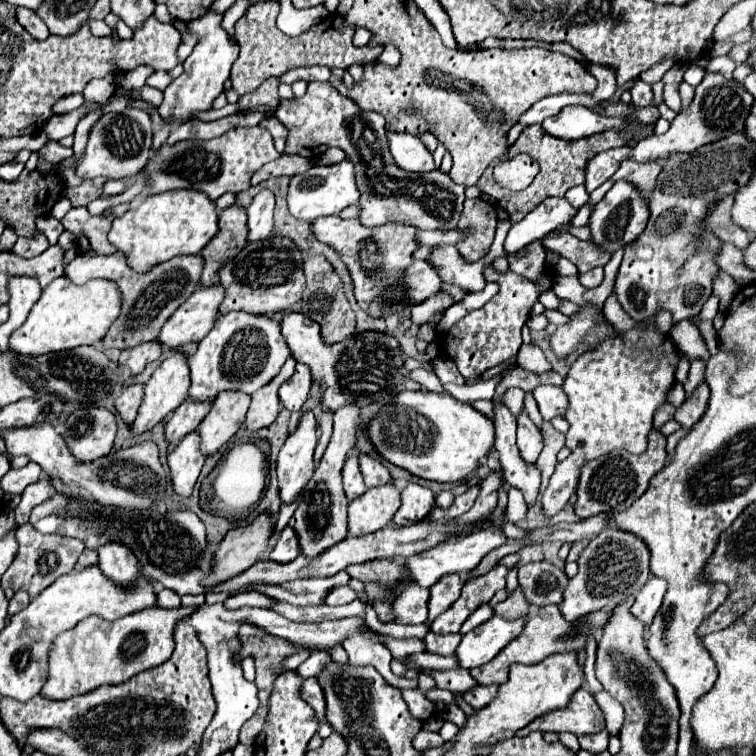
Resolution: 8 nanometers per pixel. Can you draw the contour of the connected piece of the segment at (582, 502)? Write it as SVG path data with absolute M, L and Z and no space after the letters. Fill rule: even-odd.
M652 429L648 435L648 449L642 455L634 455L628 451L612 451L608 455L602 455L588 465L584 465L580 475L580 485L576 491L576 515L580 519L598 515L598 513L620 513L628 509L638 497L644 495L648 489L650 479L666 465L666 437L658 433L658 429Z

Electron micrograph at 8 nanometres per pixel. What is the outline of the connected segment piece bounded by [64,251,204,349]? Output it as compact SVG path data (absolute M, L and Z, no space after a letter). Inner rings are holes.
M112 253L112 255L78 255L74 261L66 267L66 277L70 277L74 283L86 283L90 279L102 277L112 279L118 283L124 299L122 299L122 313L114 321L114 325L108 329L106 337L102 339L104 347L116 347L126 349L132 345L140 345L144 341L154 341L162 329L162 325L170 319L170 315L200 287L200 275L204 269L202 255L180 255L172 257L170 261L154 265L146 273L136 273L124 253Z

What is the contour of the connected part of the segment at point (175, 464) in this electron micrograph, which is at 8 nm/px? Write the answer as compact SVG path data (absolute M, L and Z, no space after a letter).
M190 431L182 441L168 453L168 465L172 473L174 491L180 495L190 495L192 487L202 471L206 455L200 451L198 431Z

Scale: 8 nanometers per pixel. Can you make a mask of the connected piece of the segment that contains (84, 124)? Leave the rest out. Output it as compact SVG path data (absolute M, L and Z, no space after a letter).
M98 109L84 116L77 124L74 132L74 143L72 146L74 157L80 157L80 155L82 155L84 152L88 139L88 133L94 126L94 123L96 123L96 121L98 121L98 119L101 117L101 115L101 110Z

